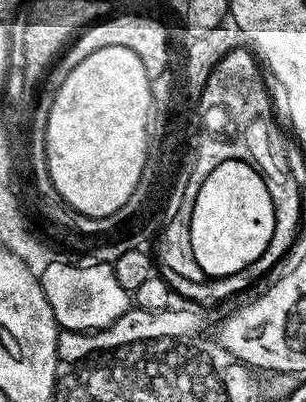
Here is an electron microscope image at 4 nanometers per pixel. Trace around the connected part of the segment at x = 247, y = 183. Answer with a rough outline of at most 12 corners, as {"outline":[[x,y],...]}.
{"outline":[[219,162],[189,206],[195,262],[239,273],[273,236],[273,200],[247,162]]}

